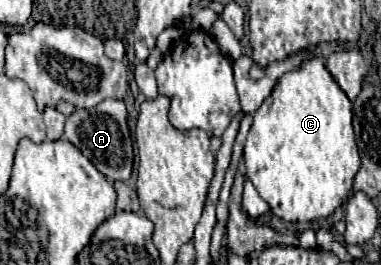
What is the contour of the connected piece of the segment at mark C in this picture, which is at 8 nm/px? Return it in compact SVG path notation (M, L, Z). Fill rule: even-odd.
M320 57L304 59L300 69L286 71L276 81L272 93L254 113L244 145L244 161L246 177L256 185L260 197L270 205L272 213L284 221L318 221L320 217L332 215L336 207L348 199L354 175L360 169L360 155L352 131L352 103Z

